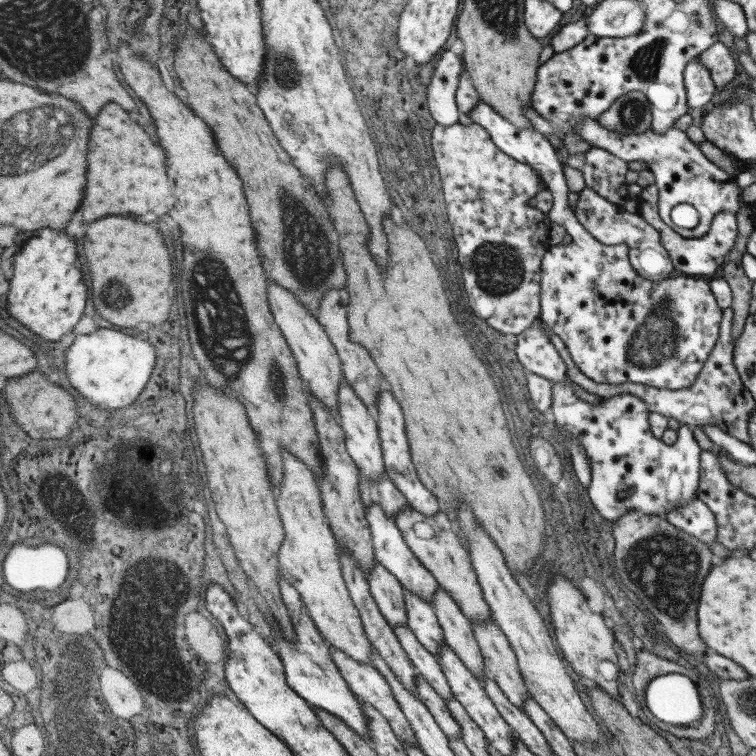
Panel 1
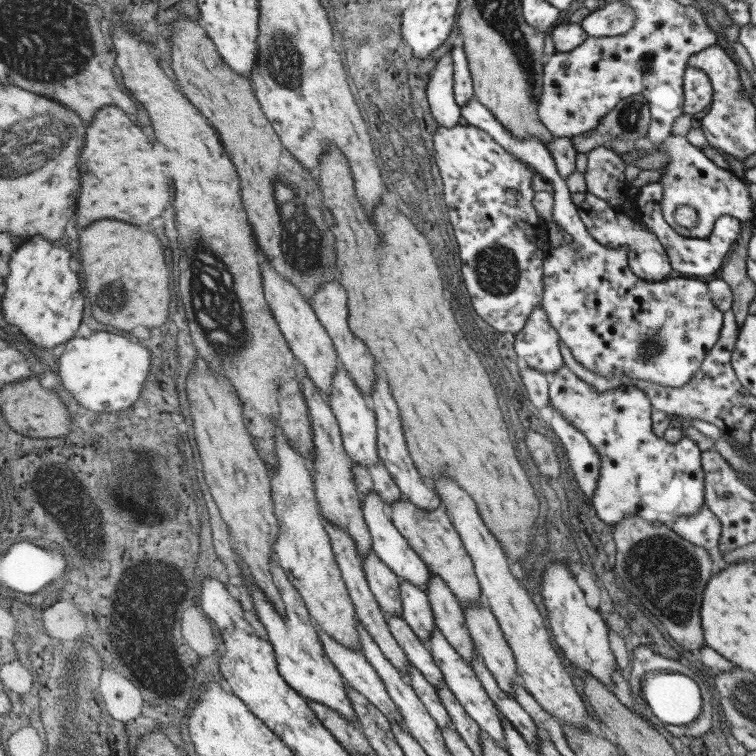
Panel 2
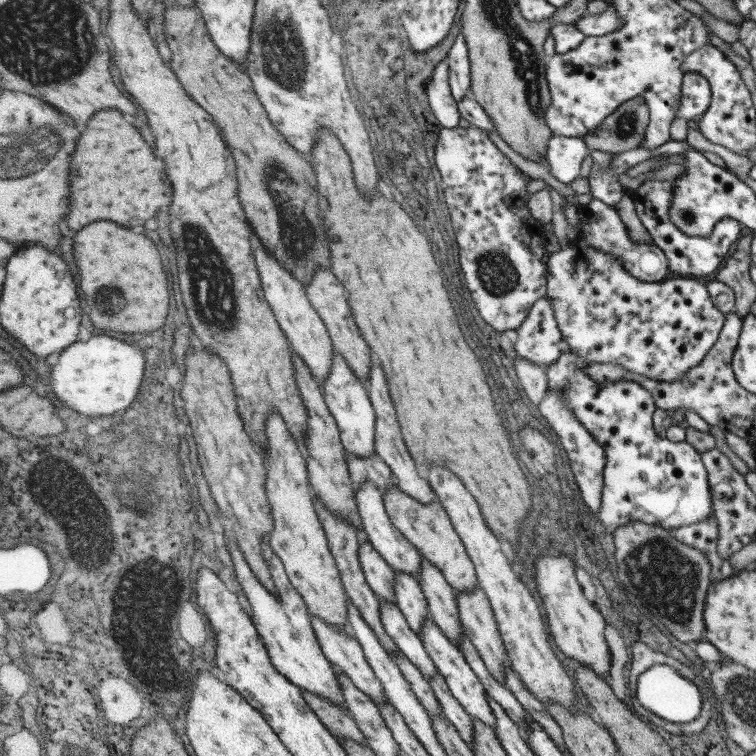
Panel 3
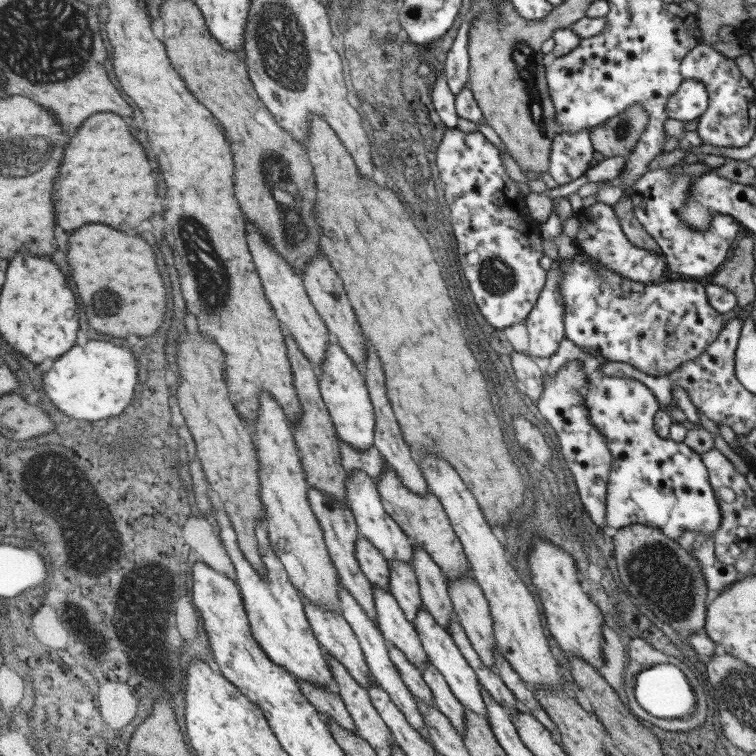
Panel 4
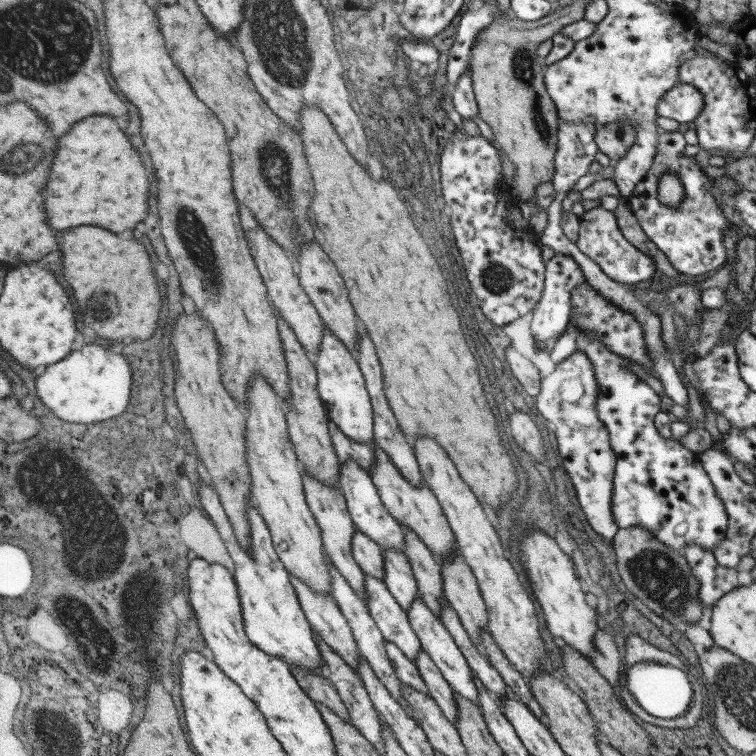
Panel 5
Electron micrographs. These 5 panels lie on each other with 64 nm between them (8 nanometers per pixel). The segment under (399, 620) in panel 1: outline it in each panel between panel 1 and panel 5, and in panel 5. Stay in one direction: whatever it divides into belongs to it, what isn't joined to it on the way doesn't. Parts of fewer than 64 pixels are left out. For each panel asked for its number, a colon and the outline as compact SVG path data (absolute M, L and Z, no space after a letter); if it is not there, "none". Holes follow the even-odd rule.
2: M375 548L363 556L367 582L377 596L381 608L387 616L401 616L401 600L399 600L399 578L391 572L391 568L379 558Z
3: M367 540L361 542L361 552L359 554L361 554L363 572L365 572L365 578L367 578L369 586L379 594L381 602L393 602L395 604L395 590L393 590L395 572L391 568L391 564Z
4: M361 536L361 540L357 542L357 558L361 562L361 570L367 576L367 580L373 586L391 592L391 562L369 538Z
5: M357 530L353 538L353 554L365 574L385 580L385 550L377 540Z

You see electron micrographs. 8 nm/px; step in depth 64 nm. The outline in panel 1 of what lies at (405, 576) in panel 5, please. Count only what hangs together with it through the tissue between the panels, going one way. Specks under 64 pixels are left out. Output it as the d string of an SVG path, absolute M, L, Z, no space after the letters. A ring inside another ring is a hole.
M403 590L403 598L405 598L405 614L407 614L405 626L415 634L421 646L431 654L435 654L437 658L439 648L445 644L445 638L433 606L409 590Z

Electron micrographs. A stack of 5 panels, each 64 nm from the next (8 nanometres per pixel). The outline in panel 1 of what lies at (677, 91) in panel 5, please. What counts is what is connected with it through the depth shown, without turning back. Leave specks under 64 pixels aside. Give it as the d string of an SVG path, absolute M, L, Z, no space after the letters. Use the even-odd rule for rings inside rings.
M691 60L685 66L683 88L687 94L687 106L689 108L701 108L703 104L711 102L711 98L715 94L715 86L713 86L709 70L703 64L699 64L697 60Z

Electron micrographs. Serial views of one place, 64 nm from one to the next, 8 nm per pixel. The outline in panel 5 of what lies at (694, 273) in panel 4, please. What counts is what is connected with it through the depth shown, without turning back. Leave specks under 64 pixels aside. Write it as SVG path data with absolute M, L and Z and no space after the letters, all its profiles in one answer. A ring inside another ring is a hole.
M681 130L659 132L653 162L651 162L645 178L633 188L631 196L627 196L627 200L629 200L629 206L633 208L633 216L635 216L637 224L641 226L641 230L645 232L645 236L653 242L653 246L659 252L663 252L669 258L671 266L675 270L679 270L681 274L701 276L705 272L717 272L727 262L727 254L721 244L721 232L731 230L733 224L723 216L723 210L719 208L715 196L707 190L707 184L711 182L711 178L707 178L707 174L701 170L701 166L691 156L683 156L681 148L685 148ZM669 170L677 172L677 176L683 182L683 190L685 190L685 198L675 208L665 206L657 200L659 178Z

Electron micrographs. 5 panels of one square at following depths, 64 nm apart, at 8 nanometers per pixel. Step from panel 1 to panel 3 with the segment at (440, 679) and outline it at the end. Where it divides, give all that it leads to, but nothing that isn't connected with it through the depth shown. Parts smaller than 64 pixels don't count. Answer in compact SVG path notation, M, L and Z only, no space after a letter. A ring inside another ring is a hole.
M381 602L381 618L383 618L383 626L387 630L387 634L391 636L393 644L397 646L397 650L425 676L431 678L435 676L437 668L433 666L431 658L427 656L425 648L423 648L423 640L419 638L417 632L413 632L405 620L405 616L401 614L399 606L395 606L393 602Z

